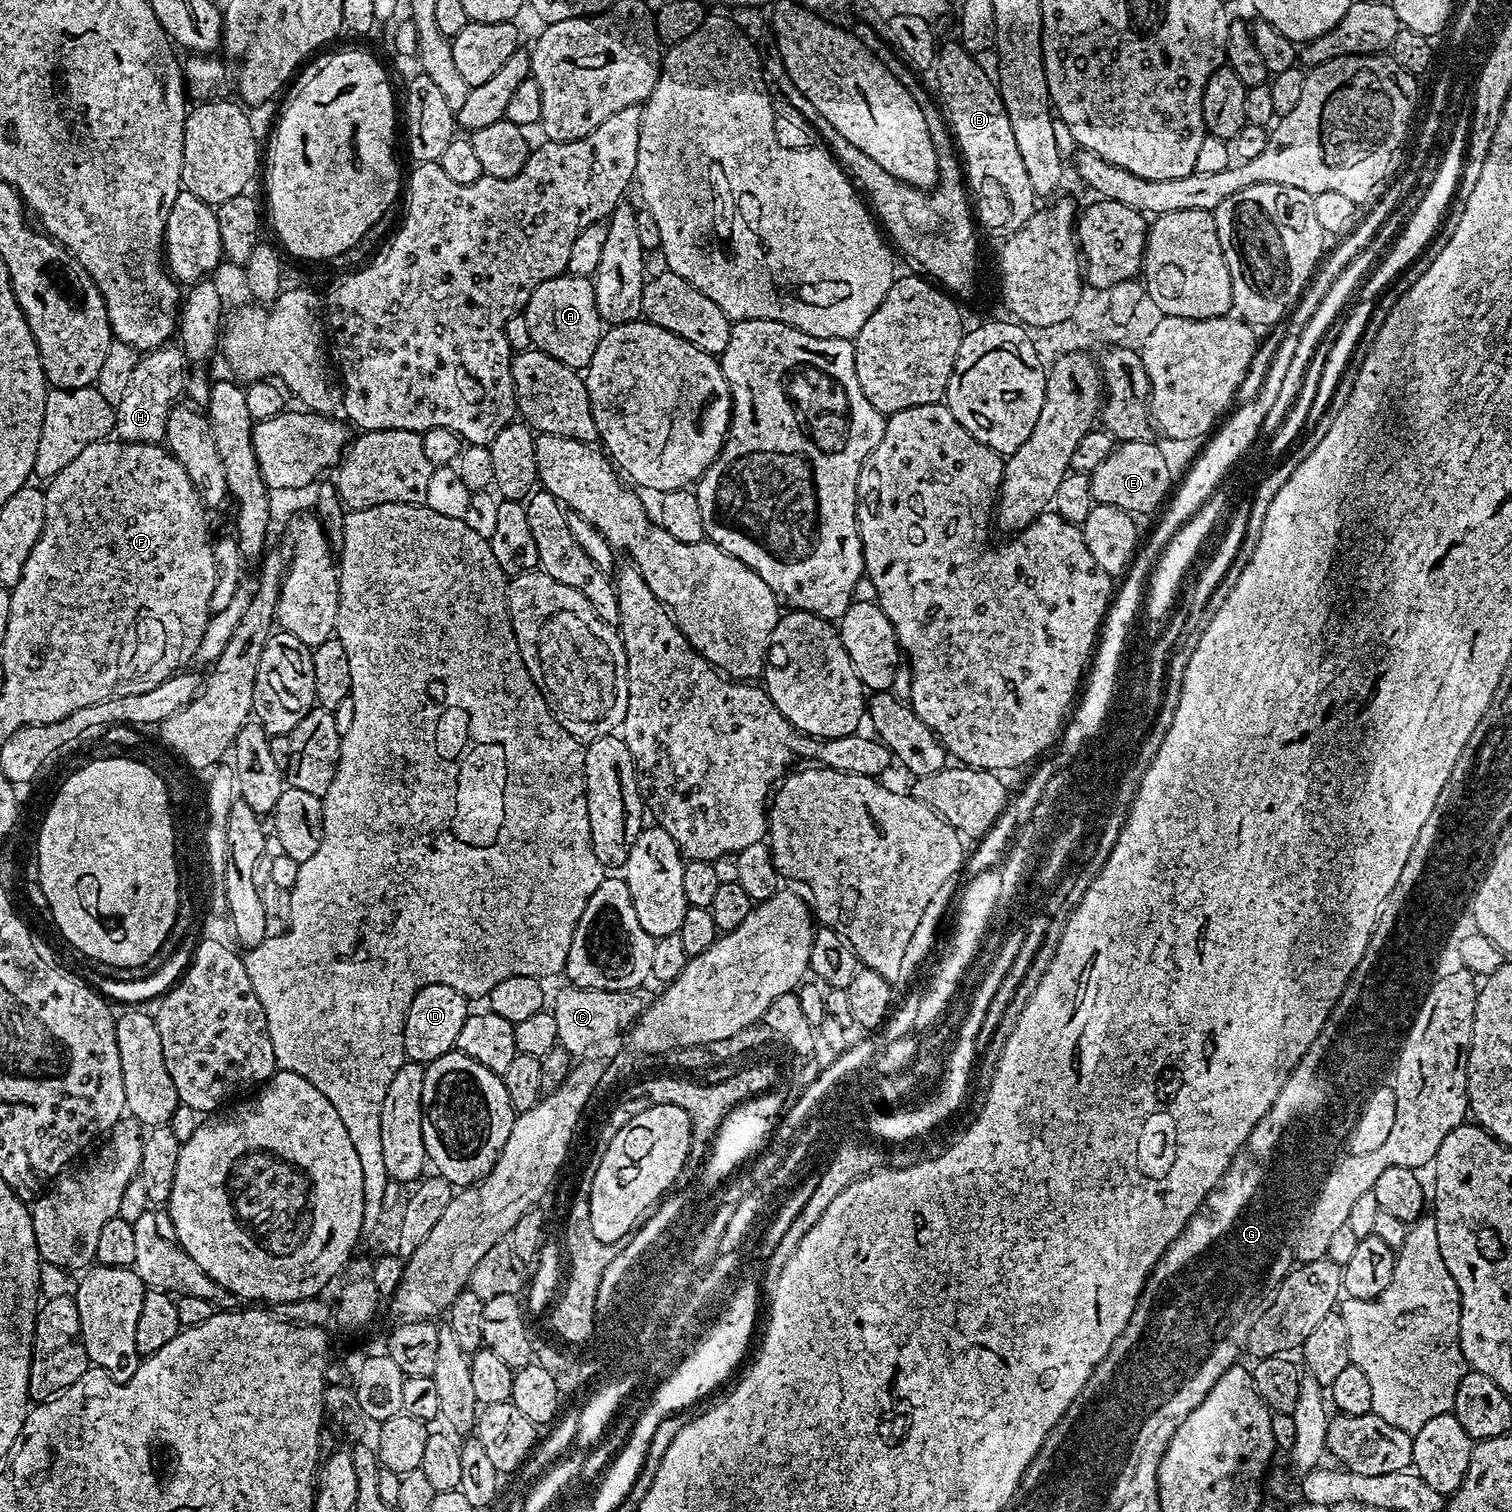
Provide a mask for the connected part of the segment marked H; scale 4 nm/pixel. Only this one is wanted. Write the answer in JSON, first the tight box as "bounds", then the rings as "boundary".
{"bounds":[115,344,186,443],"boundary":[[[172,344],[151,349],[136,361],[124,395],[115,407],[115,437],[128,443],[161,443],[167,432],[172,407],[183,393],[186,363],[181,352]]]}

